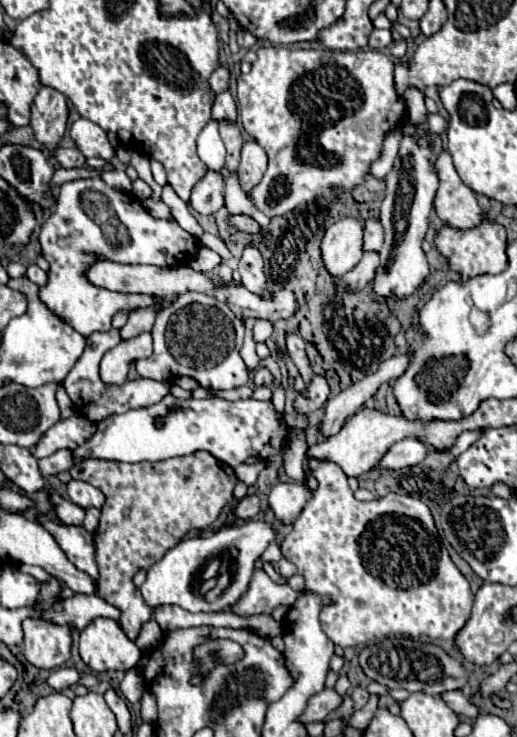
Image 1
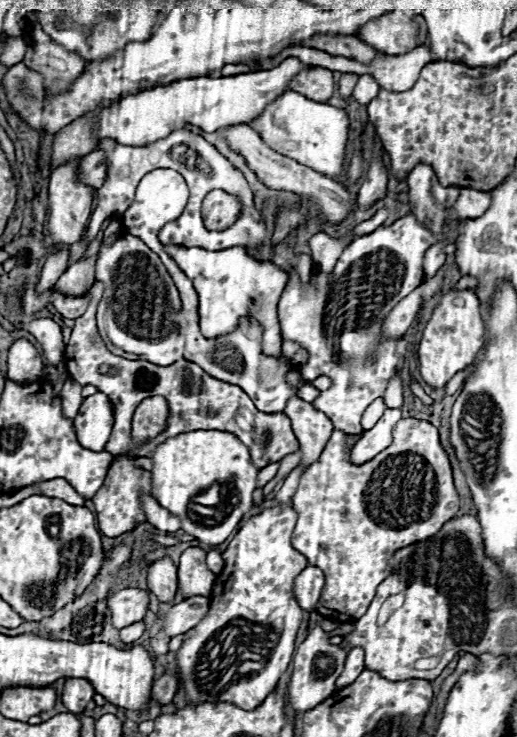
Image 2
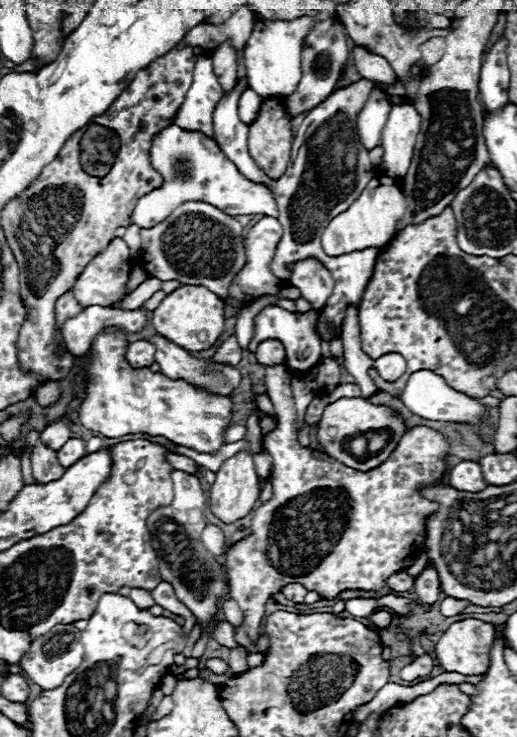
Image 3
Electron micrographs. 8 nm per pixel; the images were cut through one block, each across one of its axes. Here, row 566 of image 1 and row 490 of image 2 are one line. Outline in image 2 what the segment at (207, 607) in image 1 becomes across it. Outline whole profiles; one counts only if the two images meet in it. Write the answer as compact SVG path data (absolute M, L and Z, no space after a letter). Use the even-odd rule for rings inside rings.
M192 430L182 432L174 438L168 438L166 442L158 444L152 454L152 496L158 500L162 508L166 508L170 514L180 518L182 530L192 534L196 540L218 546L222 544L240 524L246 510L252 508L252 492L256 488L256 476L258 470L254 468L248 448L232 434L220 432L220 430ZM212 484L226 484L228 486L228 504L230 514L224 518L208 518L196 514L192 506L192 498L202 494Z

